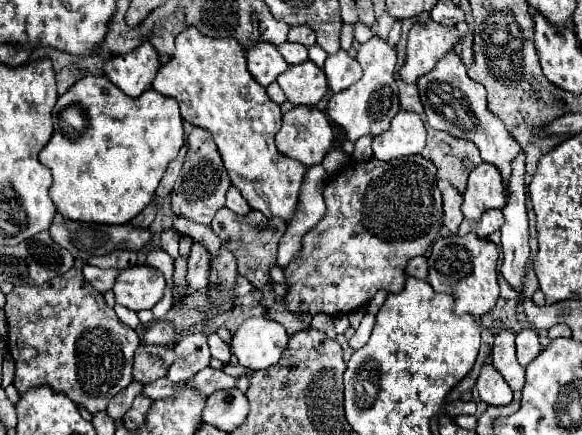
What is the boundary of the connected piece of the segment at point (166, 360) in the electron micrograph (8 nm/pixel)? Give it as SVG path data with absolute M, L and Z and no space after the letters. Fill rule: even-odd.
M139 345L133 359L133 379L143 385L165 377L173 365L173 349L153 349L153 345Z

